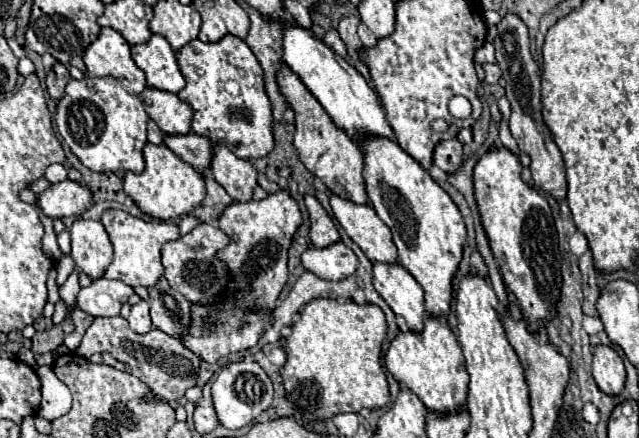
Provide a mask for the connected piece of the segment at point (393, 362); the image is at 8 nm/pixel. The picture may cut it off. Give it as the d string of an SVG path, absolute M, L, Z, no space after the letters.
M425 317L423 331L399 331L385 353L385 365L391 375L411 389L429 411L455 411L467 401L469 375L465 373L465 357L457 341L457 333L439 317Z

